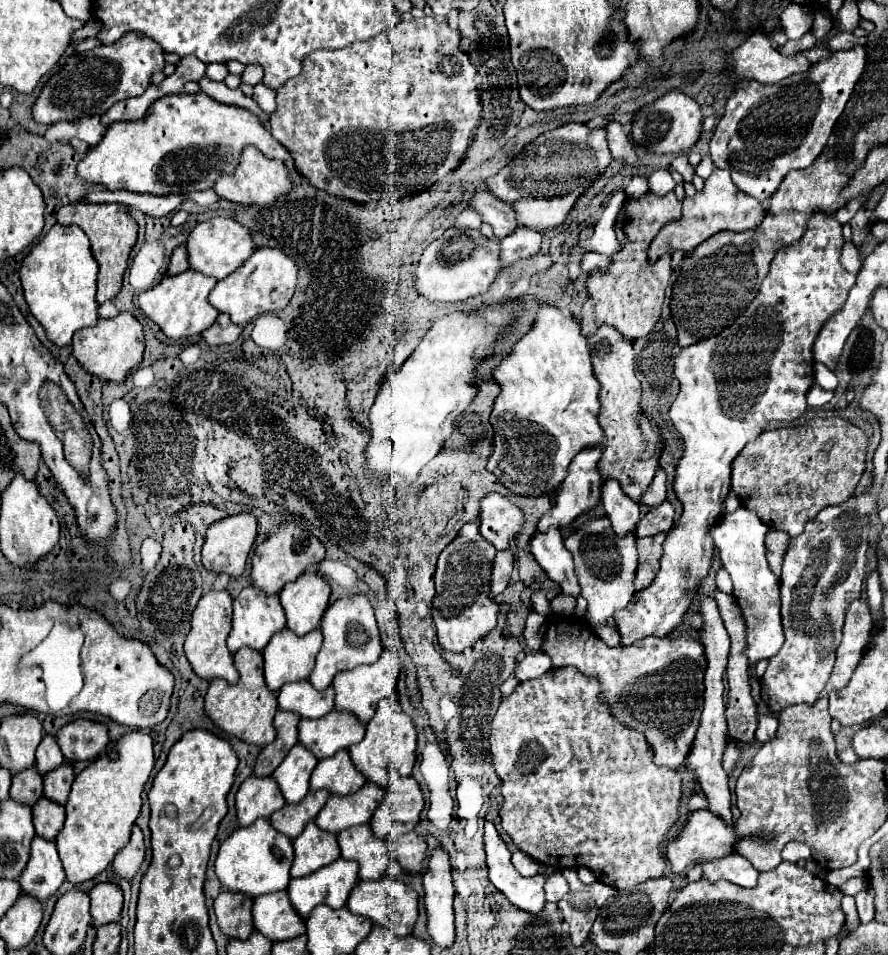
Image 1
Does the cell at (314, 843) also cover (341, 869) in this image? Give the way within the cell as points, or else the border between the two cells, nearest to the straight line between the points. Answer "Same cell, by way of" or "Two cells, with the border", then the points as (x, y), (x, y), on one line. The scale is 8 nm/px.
Two cells, with the border (291, 879), (308, 877), (310, 874), (316, 873), (316, 870), (332, 865), (332, 862), (341, 857)

